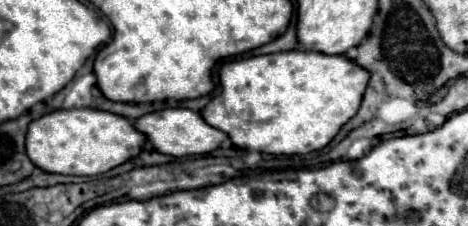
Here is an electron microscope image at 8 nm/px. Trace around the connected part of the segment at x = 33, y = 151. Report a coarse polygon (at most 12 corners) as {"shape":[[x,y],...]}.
{"shape":[[56,110],[28,126],[30,160],[98,176],[146,136],[118,114]]}

